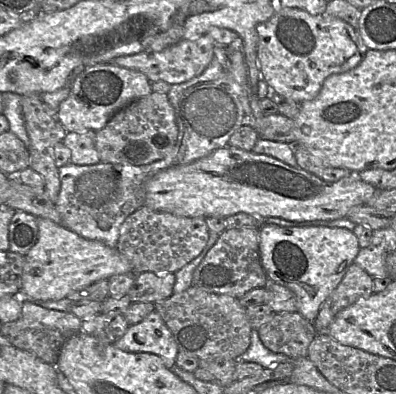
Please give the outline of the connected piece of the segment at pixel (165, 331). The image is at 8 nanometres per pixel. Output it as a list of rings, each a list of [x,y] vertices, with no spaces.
[[[156,311],[149,313],[141,322],[129,325],[124,335],[113,344],[126,352],[158,355],[168,369],[175,365],[179,353],[170,329]]]

